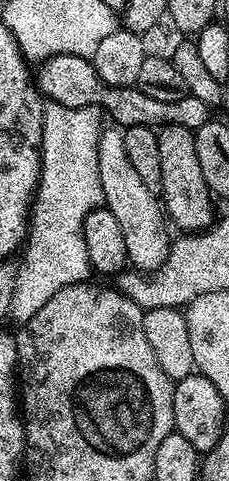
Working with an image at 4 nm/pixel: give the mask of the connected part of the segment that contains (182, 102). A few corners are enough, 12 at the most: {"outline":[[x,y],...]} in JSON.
{"outline":[[57,55],[36,67],[51,103],[96,107],[117,126],[197,131],[212,118],[200,97],[158,101],[110,87],[93,62]]}

